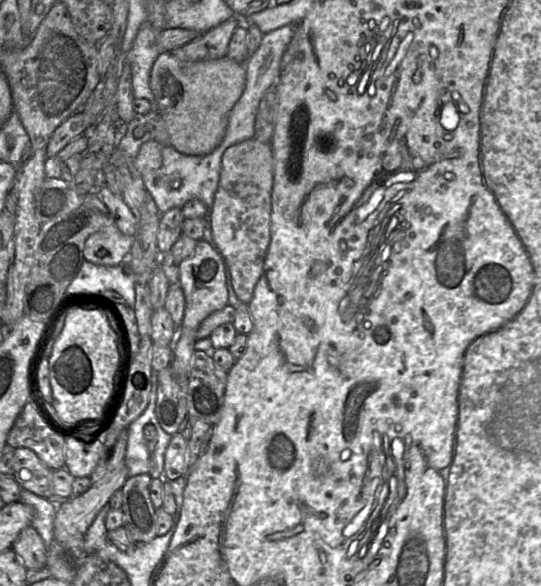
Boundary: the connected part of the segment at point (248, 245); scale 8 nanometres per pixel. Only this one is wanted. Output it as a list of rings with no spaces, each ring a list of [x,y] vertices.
[[[252,138],[227,148],[221,160],[211,213],[211,234],[224,257],[238,299],[248,304],[260,280],[271,240],[273,154],[270,143]]]

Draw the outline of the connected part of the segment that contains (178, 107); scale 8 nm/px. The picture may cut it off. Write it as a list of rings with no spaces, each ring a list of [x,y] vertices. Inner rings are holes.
[[[171,52],[160,53],[151,69],[150,88],[165,122],[170,146],[193,156],[213,152],[225,136],[229,114],[242,95],[245,82],[245,63],[226,56],[215,60],[183,61]]]

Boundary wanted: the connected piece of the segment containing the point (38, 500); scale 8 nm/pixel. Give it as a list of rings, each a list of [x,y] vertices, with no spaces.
[[[23,488],[20,491],[19,501],[32,507],[33,520],[31,525],[37,530],[46,548],[48,548],[48,545],[55,540],[53,536],[53,522],[57,505],[51,500]]]

